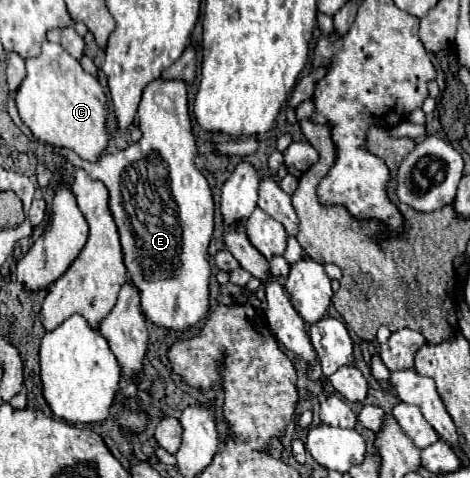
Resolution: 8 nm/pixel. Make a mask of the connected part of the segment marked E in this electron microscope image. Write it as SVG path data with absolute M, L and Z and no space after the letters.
M157 78L153 80L145 92L143 92L143 98L141 98L141 104L139 104L139 112L137 112L137 118L139 118L139 126L141 126L141 140L131 144L129 148L121 150L121 152L115 152L115 154L107 154L107 156L101 156L99 160L95 162L89 162L89 160L83 160L81 156L77 156L73 150L63 150L59 148L59 156L67 158L73 166L79 166L83 168L93 180L99 180L105 184L105 188L109 190L109 210L111 210L111 216L115 220L115 226L119 230L119 236L121 236L121 248L123 248L123 262L127 266L127 276L129 276L129 284L135 286L139 290L139 298L141 298L141 310L145 314L145 318L149 322L153 322L155 326L159 328L165 328L165 330L175 330L175 332L187 332L189 328L193 328L197 322L201 322L207 312L209 312L209 306L211 306L211 292L209 292L209 278L211 278L211 266L207 262L207 248L209 248L209 242L211 242L211 236L213 236L213 210L215 210L215 204L213 204L213 196L211 196L211 190L209 190L209 184L205 180L205 176L197 170L193 158L195 158L195 138L193 138L193 132L191 132L191 120L189 120L189 108L187 108L187 84L183 80L165 80L165 78Z

